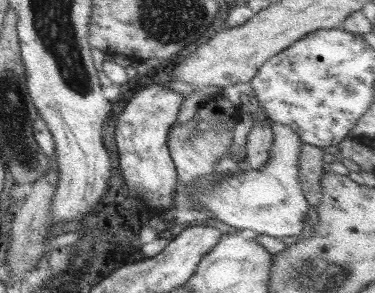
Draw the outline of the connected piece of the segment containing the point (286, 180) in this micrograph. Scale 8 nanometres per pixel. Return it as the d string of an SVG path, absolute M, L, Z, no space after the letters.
M272 123L271 129L273 131L273 145L269 161L264 167L234 174L223 174L218 177L215 183L204 188L204 191L191 193L191 198L204 206L205 213L208 213L209 218L214 215L212 219L222 221L234 229L249 229L272 238L299 236L303 232L309 210L309 203L304 197L302 187L300 187L300 179L298 179L300 175L298 175L297 162L303 144L298 135L287 126Z

